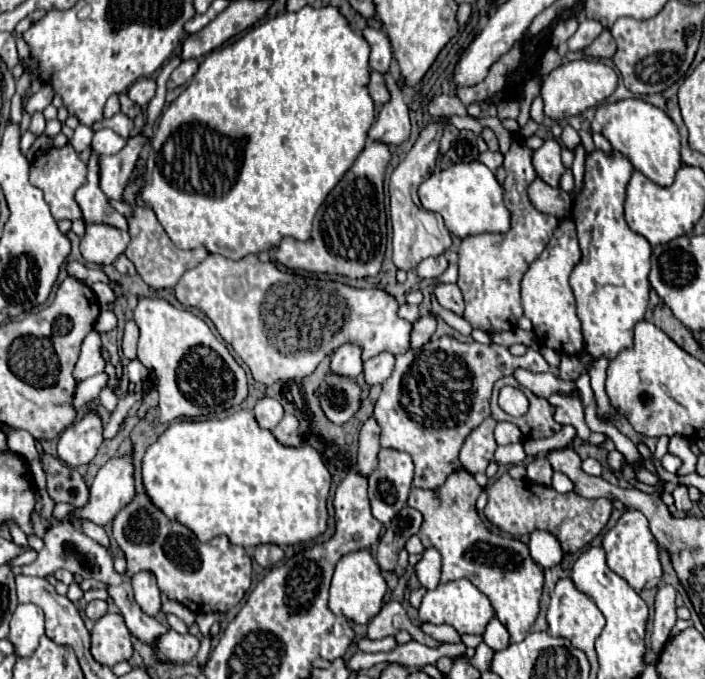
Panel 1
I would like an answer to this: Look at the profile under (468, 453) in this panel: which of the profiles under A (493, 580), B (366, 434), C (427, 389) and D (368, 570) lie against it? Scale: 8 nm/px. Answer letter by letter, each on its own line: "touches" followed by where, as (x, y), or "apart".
A: touches (467, 471)
B: apart
C: touches (465, 439)
D: apart

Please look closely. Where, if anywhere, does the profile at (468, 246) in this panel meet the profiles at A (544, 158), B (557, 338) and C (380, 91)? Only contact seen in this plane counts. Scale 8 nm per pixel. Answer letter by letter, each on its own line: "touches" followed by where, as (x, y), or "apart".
A: touches (533, 165)
B: touches (531, 263)
C: apart

